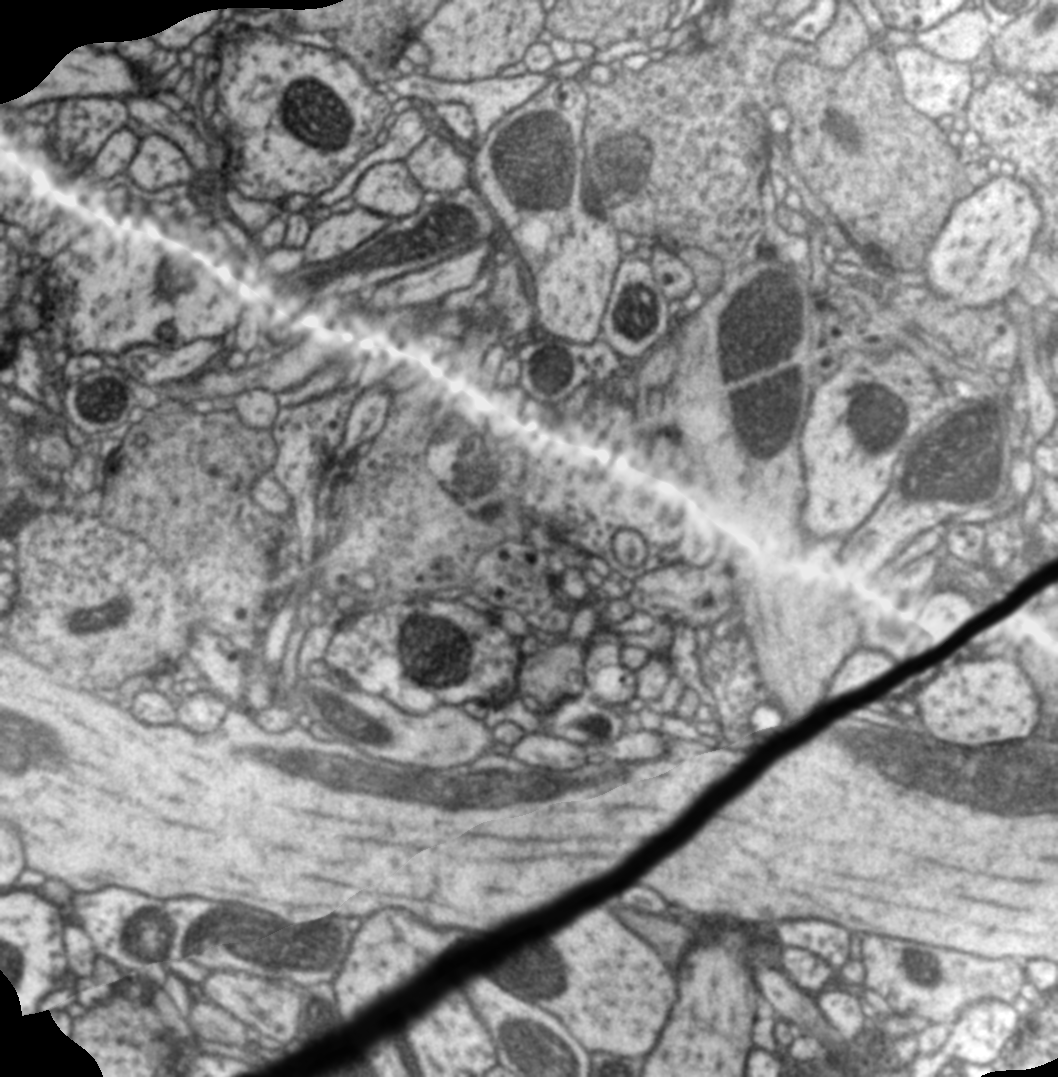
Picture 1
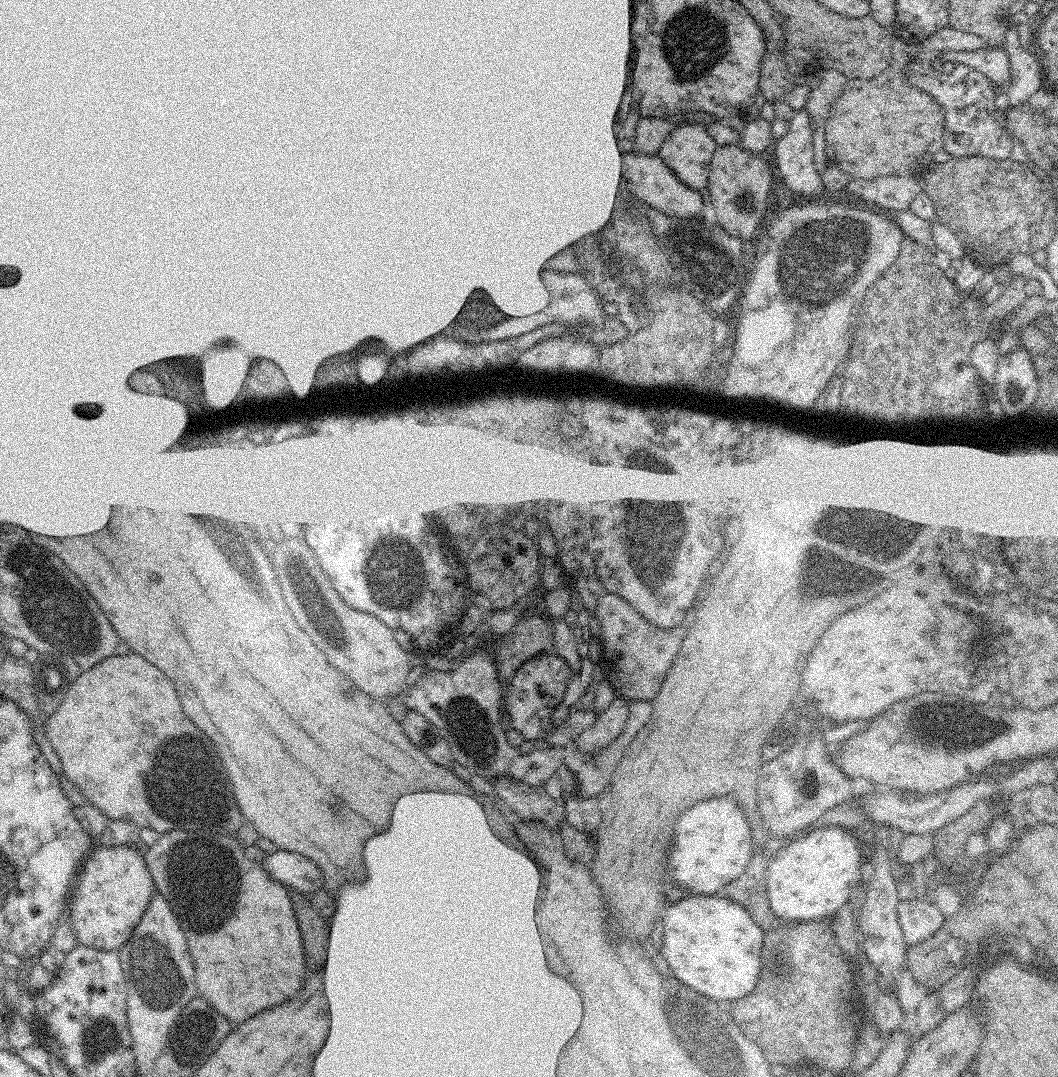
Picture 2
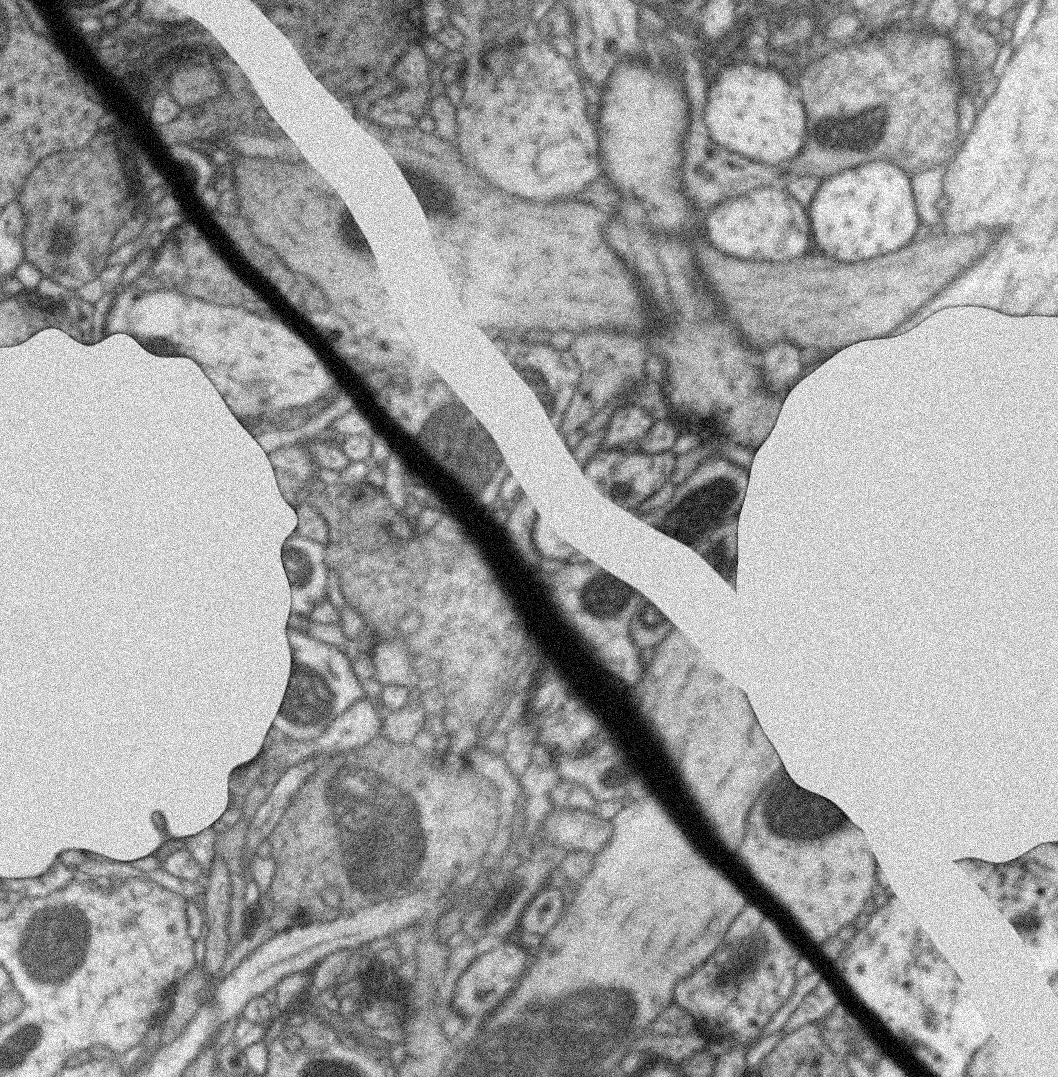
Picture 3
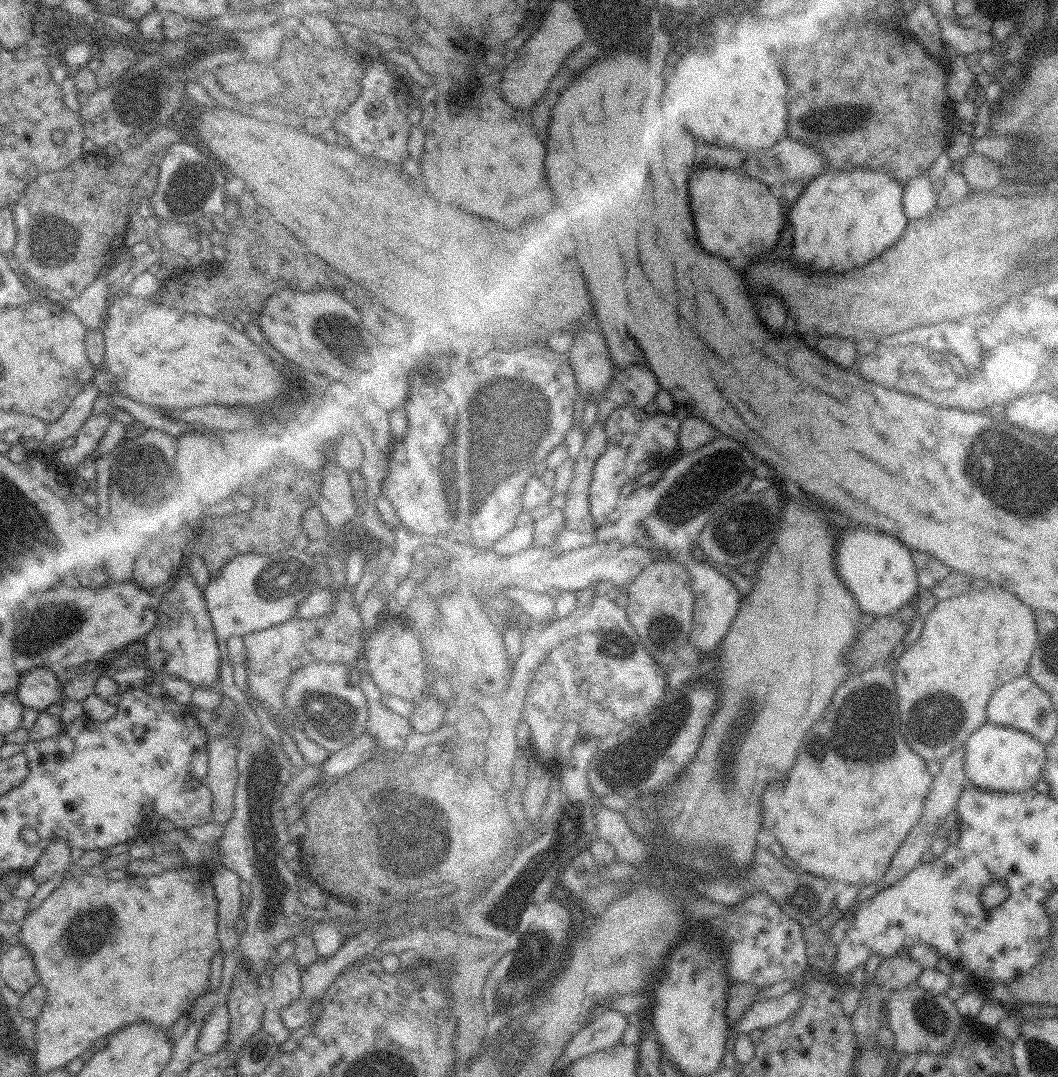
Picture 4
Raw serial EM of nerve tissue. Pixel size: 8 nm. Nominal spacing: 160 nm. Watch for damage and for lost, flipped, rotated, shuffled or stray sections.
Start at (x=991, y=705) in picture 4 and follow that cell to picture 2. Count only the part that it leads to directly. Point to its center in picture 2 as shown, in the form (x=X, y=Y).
(x=157, y=974)

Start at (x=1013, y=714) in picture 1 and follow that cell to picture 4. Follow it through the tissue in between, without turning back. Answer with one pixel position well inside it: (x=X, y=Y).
(x=848, y=217)

